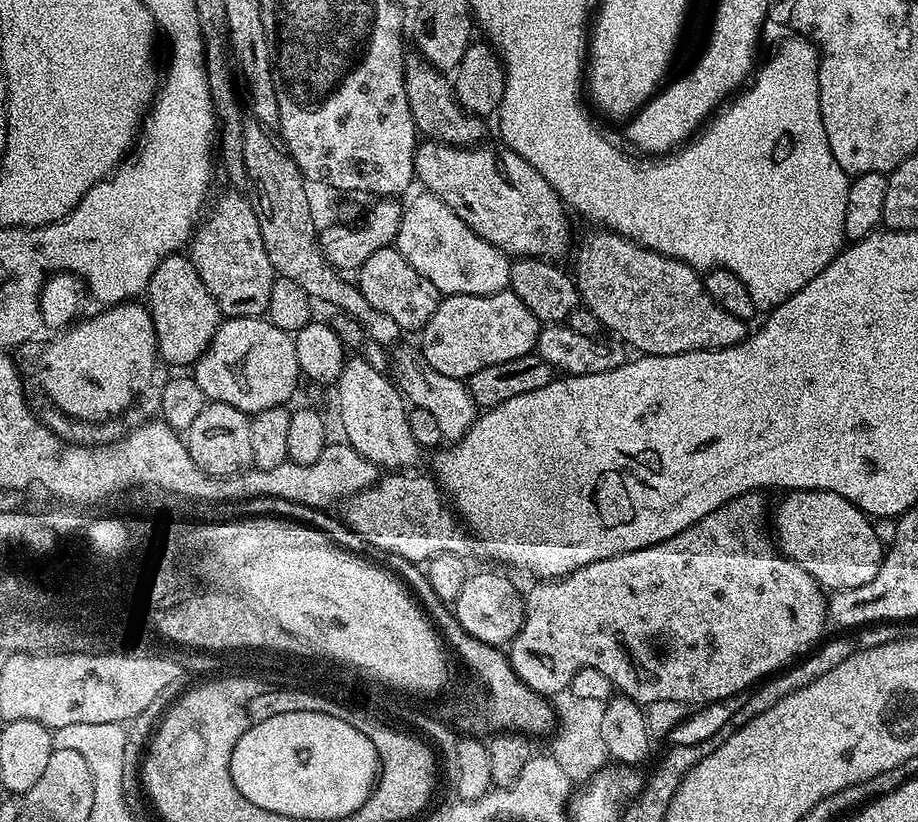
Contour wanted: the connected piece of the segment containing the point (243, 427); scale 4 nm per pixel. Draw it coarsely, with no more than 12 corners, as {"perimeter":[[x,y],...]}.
{"perimeter":[[205,403],[182,432],[211,476],[253,463],[249,413]]}

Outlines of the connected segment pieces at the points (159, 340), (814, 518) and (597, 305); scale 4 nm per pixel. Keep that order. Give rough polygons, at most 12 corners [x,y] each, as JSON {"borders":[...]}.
{"borders":[[[184,254],[146,289],[156,350],[176,370],[195,365],[220,307]],[[792,490],[774,540],[825,590],[866,586],[886,544],[833,492]],[[607,230],[575,245],[601,329],[645,356],[750,335],[701,273]]]}

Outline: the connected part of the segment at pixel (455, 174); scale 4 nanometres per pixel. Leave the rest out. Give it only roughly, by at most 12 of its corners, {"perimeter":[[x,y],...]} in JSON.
{"perimeter":[[417,147],[414,176],[512,258],[569,255],[565,205],[520,156]]}

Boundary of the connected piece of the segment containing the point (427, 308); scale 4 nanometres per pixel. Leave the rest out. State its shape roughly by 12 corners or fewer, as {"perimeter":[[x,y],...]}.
{"perimeter":[[395,246],[370,254],[358,287],[402,330],[422,330],[442,294]]}

